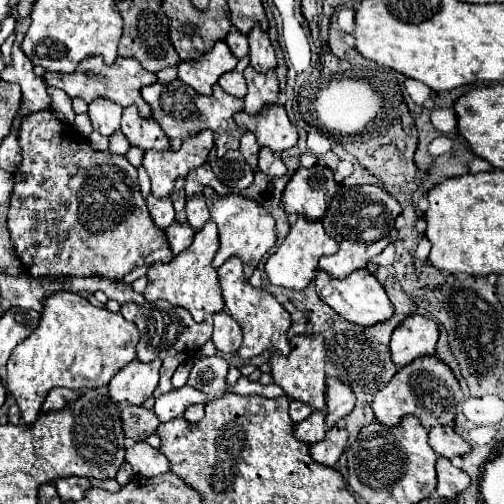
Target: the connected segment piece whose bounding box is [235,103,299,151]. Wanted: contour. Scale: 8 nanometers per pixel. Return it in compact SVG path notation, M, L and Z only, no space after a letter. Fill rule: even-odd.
M279 103L265 107L261 115L245 115L245 111L237 111L235 123L249 129L261 147L269 147L273 151L285 151L299 139L295 125L287 117L287 109Z

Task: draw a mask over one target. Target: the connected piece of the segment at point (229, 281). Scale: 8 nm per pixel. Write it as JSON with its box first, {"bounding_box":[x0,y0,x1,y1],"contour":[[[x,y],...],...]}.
{"bounding_box":[219,257,291,359],"contour":[[[231,257],[227,259],[219,269],[219,283],[223,289],[223,299],[225,299],[225,307],[229,309],[229,313],[233,315],[233,319],[243,327],[243,343],[239,347],[239,355],[249,359],[259,355],[265,349],[279,349],[283,355],[289,353],[289,337],[287,331],[291,327],[291,315],[285,311],[285,307],[265,289],[257,289],[253,287],[245,275],[243,275],[243,263],[239,257]]]}

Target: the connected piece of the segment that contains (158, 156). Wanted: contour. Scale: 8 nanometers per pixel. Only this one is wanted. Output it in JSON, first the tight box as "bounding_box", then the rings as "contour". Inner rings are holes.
{"bounding_box":[143,131,213,197],"contour":[[[201,131],[201,135],[191,135],[185,139],[179,151],[147,151],[143,157],[143,167],[151,177],[151,193],[155,197],[169,195],[173,191],[175,179],[185,177],[189,169],[203,165],[213,145],[213,133]]]}

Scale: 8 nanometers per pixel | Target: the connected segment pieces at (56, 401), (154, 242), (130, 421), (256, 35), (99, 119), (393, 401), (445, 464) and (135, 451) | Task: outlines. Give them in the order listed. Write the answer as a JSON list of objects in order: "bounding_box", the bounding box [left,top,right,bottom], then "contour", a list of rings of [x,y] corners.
[{"bounding_box":[41,387,79,413],"contour":[[[53,387],[41,407],[43,413],[49,413],[49,411],[57,411],[57,409],[63,409],[67,401],[73,401],[77,399],[79,393],[77,391],[71,391],[71,389],[61,389],[61,387]]]},{"bounding_box":[7,111,173,279],"contour":[[[37,111],[33,115],[27,115],[21,123],[21,133],[19,133],[19,143],[21,143],[21,155],[23,161],[15,171],[15,185],[11,193],[11,207],[9,207],[9,217],[7,217],[7,229],[11,235],[11,241],[15,245],[17,255],[23,261],[23,267],[27,269],[29,275],[33,277],[105,277],[105,279],[121,279],[129,271],[133,271],[139,265],[151,265],[151,263],[169,263],[173,259],[173,253],[169,251],[169,243],[165,239],[165,231],[157,229],[149,209],[145,205],[145,199],[139,191],[139,181],[137,181],[137,169],[123,157],[123,155],[113,155],[111,151],[95,151],[89,147],[87,139],[79,135],[69,123],[61,123],[53,111]]]},{"bounding_box":[121,405,161,441],"contour":[[[121,405],[121,417],[123,417],[125,437],[131,437],[135,441],[143,441],[145,435],[153,433],[153,427],[161,423],[153,409],[133,407],[133,405]]]},{"bounding_box":[249,27,277,73],"contour":[[[253,27],[249,33],[249,55],[251,55],[251,65],[255,71],[265,73],[277,67],[275,49],[269,41],[269,35],[261,31],[261,27]]]},{"bounding_box":[87,99,123,137],"contour":[[[97,99],[93,103],[89,103],[89,111],[87,115],[93,121],[93,127],[109,137],[111,133],[115,133],[119,129],[119,121],[121,121],[121,111],[123,107],[117,103],[109,103],[109,99]]]},{"bounding_box":[371,355,463,429],"contour":[[[427,355],[409,363],[409,367],[401,367],[393,379],[375,395],[371,407],[377,421],[383,425],[391,427],[397,425],[405,415],[415,415],[423,427],[431,429],[435,425],[451,423],[455,419],[455,407],[459,401],[463,401],[463,391],[449,365],[437,355]]]},{"bounding_box":[437,459,469,499],"contour":[[[437,459],[437,493],[445,499],[455,499],[463,489],[469,487],[469,475],[455,467],[449,459]]]},{"bounding_box":[127,443,167,477],"contour":[[[133,443],[127,447],[127,461],[133,471],[143,477],[155,477],[167,473],[167,459],[161,451],[153,449],[149,443]]]}]

